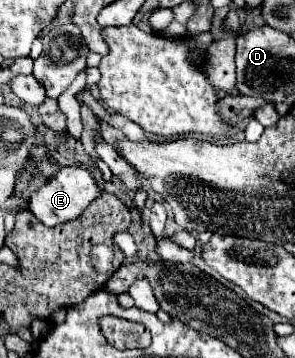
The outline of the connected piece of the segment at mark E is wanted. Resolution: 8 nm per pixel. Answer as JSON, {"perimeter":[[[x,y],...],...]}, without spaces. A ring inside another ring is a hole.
{"perimeter":[[[63,167],[57,175],[53,175],[49,181],[45,181],[37,191],[31,193],[29,199],[29,211],[47,227],[55,227],[67,221],[77,219],[85,207],[101,193],[91,173],[83,167]]]}

